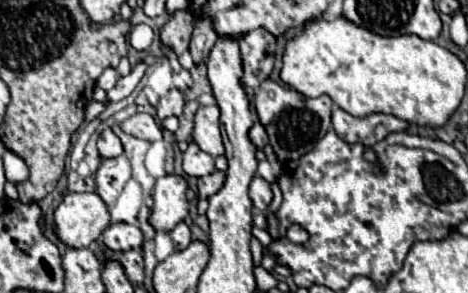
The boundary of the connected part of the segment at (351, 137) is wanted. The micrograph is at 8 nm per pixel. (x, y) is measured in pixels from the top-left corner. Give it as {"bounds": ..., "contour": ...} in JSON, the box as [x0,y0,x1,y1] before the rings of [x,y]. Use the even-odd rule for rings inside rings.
{"bounds":[332,104,408,146],"contour":[[[334,104],[332,126],[334,126],[334,132],[348,144],[360,142],[364,146],[374,146],[376,142],[384,140],[388,134],[406,130],[408,122],[388,114],[370,114],[366,118],[356,118]]]}

